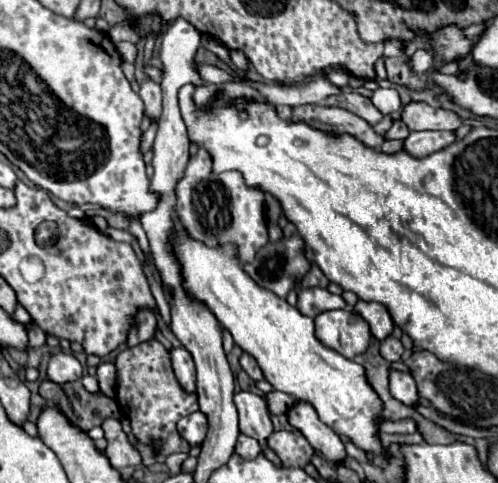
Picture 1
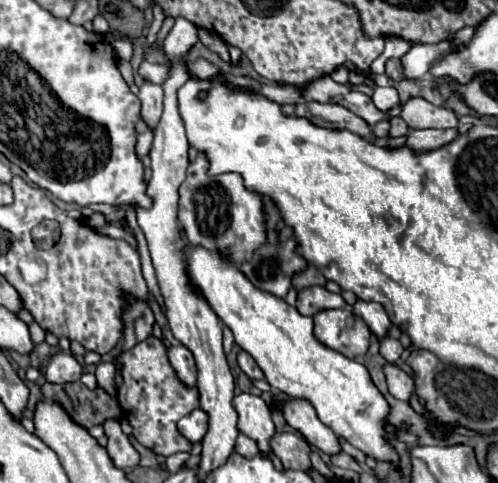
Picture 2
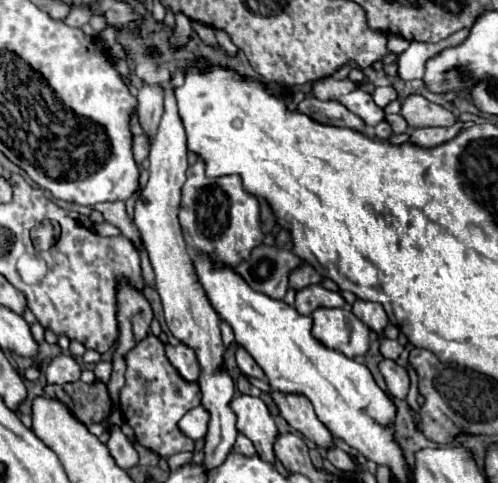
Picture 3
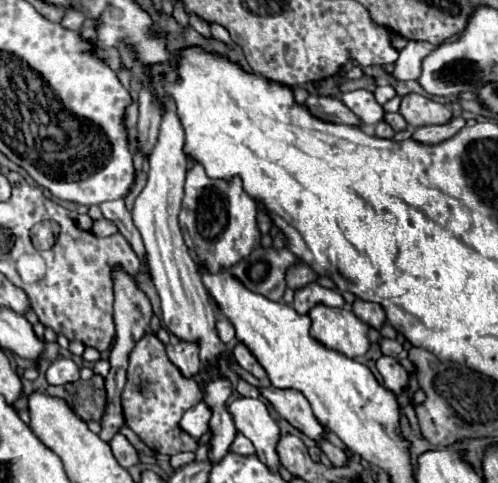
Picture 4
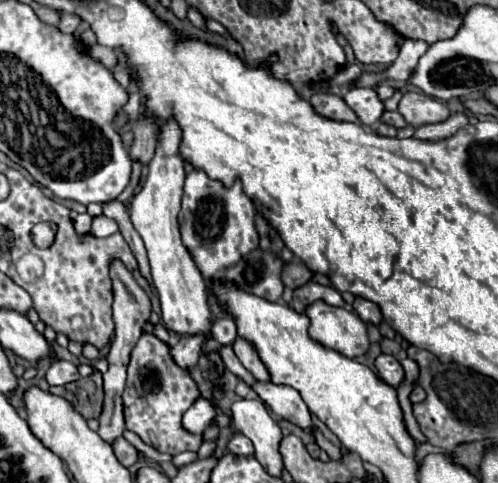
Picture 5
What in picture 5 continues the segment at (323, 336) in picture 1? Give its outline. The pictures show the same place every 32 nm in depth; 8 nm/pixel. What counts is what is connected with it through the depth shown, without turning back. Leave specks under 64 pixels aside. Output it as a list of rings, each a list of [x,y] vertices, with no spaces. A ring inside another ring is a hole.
[[[322,300],[312,302],[304,314],[310,318],[310,338],[322,346],[340,352],[346,358],[356,358],[366,354],[370,342],[366,324],[358,314],[346,308],[330,306]]]

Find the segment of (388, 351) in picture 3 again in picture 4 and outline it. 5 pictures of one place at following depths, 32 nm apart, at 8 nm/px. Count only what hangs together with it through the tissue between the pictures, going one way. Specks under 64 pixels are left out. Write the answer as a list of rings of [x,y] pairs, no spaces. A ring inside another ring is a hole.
[[[382,338],[382,340],[380,340],[380,349],[382,354],[386,354],[386,356],[394,356],[394,358],[402,352],[400,343],[397,340],[388,338]]]

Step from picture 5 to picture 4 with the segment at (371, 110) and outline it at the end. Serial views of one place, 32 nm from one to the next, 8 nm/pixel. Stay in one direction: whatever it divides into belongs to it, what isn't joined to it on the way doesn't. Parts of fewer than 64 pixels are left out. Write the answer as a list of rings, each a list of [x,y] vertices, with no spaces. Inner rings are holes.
[[[352,90],[342,94],[342,102],[364,122],[364,124],[378,124],[384,116],[382,106],[376,102],[374,92],[370,90]]]

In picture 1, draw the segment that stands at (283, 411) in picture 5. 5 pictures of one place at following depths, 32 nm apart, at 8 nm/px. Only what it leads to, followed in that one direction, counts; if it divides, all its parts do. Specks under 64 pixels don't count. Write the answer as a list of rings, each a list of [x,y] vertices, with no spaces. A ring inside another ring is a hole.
[[[300,400],[292,406],[288,406],[286,416],[288,416],[288,422],[296,430],[300,430],[304,434],[304,438],[310,442],[310,446],[316,452],[320,452],[328,462],[336,464],[338,460],[342,460],[346,456],[340,436],[336,436],[336,432],[332,432],[332,428],[328,428],[316,416],[316,410],[308,402]]]

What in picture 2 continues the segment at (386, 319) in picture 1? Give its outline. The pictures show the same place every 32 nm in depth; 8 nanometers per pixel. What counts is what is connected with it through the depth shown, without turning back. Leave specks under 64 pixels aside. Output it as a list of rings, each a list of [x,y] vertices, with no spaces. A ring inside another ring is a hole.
[[[358,300],[354,304],[354,314],[360,316],[378,338],[384,338],[386,336],[386,332],[390,328],[390,320],[388,320],[388,314],[384,312],[384,306],[382,304]]]

